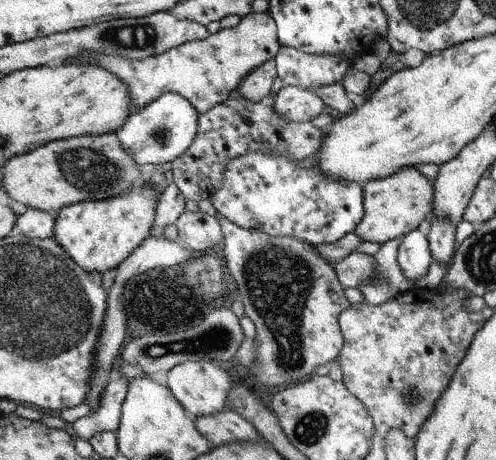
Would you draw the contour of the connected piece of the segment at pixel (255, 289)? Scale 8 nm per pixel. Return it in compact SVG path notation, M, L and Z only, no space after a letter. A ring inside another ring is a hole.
M223 216L218 217L217 221L224 235L224 259L242 297L245 314L256 326L253 339L256 359L250 367L246 367L256 387L274 388L284 383L294 385L303 382L304 377L318 365L328 366L336 360L344 345L339 319L351 304L344 295L345 288L336 276L334 265L320 256L314 246L294 237L276 237L258 230L246 230Z

